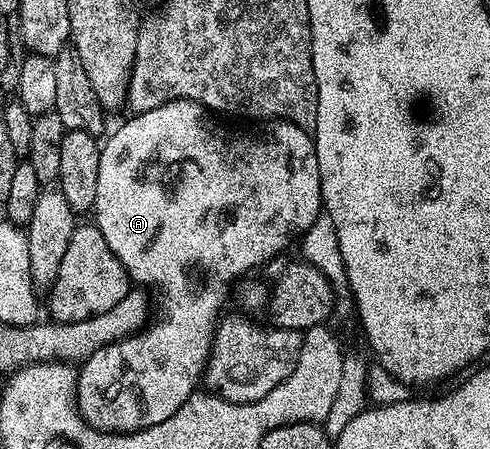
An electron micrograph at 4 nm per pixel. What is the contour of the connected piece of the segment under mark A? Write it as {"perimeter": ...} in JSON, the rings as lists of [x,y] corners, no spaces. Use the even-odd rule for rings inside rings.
{"perimeter":[[[169,100],[167,104],[161,104],[156,106],[152,110],[147,112],[139,112],[129,117],[131,120],[126,120],[110,137],[105,137],[104,143],[101,145],[102,153],[100,154],[100,178],[96,181],[96,202],[92,209],[93,219],[96,221],[100,234],[104,234],[104,242],[108,242],[110,249],[116,254],[118,258],[122,260],[122,264],[126,267],[127,272],[130,274],[131,281],[140,283],[142,286],[150,286],[146,284],[159,284],[162,287],[162,292],[166,295],[166,313],[163,314],[162,320],[156,324],[151,323],[149,326],[142,329],[141,332],[135,332],[134,335],[124,338],[123,340],[117,340],[114,344],[104,346],[100,350],[96,350],[96,354],[92,354],[86,360],[81,361],[80,367],[76,372],[76,403],[78,406],[78,412],[82,415],[82,419],[90,425],[91,428],[98,428],[101,431],[106,432],[139,432],[142,428],[151,428],[156,426],[160,422],[164,422],[164,418],[172,418],[172,414],[176,414],[176,410],[180,410],[180,406],[184,406],[184,402],[188,397],[194,395],[196,389],[199,387],[202,373],[205,371],[206,359],[210,356],[210,347],[214,341],[214,330],[219,323],[220,315],[218,311],[222,308],[222,299],[228,296],[228,286],[226,290],[226,283],[233,281],[235,278],[243,277],[246,273],[254,268],[257,264],[262,264],[265,260],[270,260],[290,239],[293,238],[294,232],[301,234],[305,232],[306,228],[312,224],[316,217],[320,214],[320,209],[323,207],[322,203],[322,187],[320,186],[320,166],[318,165],[318,159],[316,158],[316,146],[314,145],[313,135],[307,129],[296,126],[290,120],[284,120],[281,118],[270,118],[265,122],[258,122],[255,128],[222,128],[222,124],[212,115],[211,109],[207,108],[204,104],[198,104],[195,100]]]}

